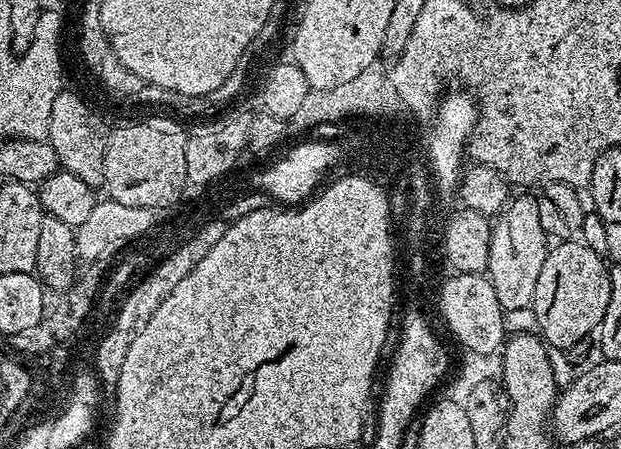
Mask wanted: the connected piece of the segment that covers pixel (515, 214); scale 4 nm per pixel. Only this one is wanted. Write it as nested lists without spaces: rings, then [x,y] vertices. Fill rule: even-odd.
[[[532,197],[516,200],[513,198],[498,213],[491,226],[486,270],[496,292],[496,299],[505,312],[530,307],[536,291],[537,278],[540,277],[541,266],[544,265],[544,257],[548,251],[548,237],[540,225],[537,200]]]

